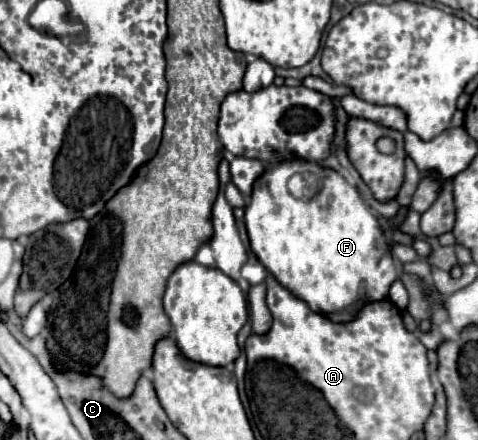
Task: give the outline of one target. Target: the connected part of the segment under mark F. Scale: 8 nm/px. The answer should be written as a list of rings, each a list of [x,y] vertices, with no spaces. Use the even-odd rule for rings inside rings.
[[[283,161],[269,165],[269,169],[253,185],[251,203],[245,207],[245,225],[251,249],[265,269],[295,297],[303,299],[311,311],[329,317],[333,323],[349,323],[365,303],[387,299],[389,287],[397,279],[397,267],[391,259],[391,251],[377,217],[369,211],[353,185],[349,185],[333,169],[319,169],[317,163]],[[299,167],[317,167],[317,171],[323,173],[321,191],[309,201],[295,199],[287,189],[289,177],[299,173]]]

